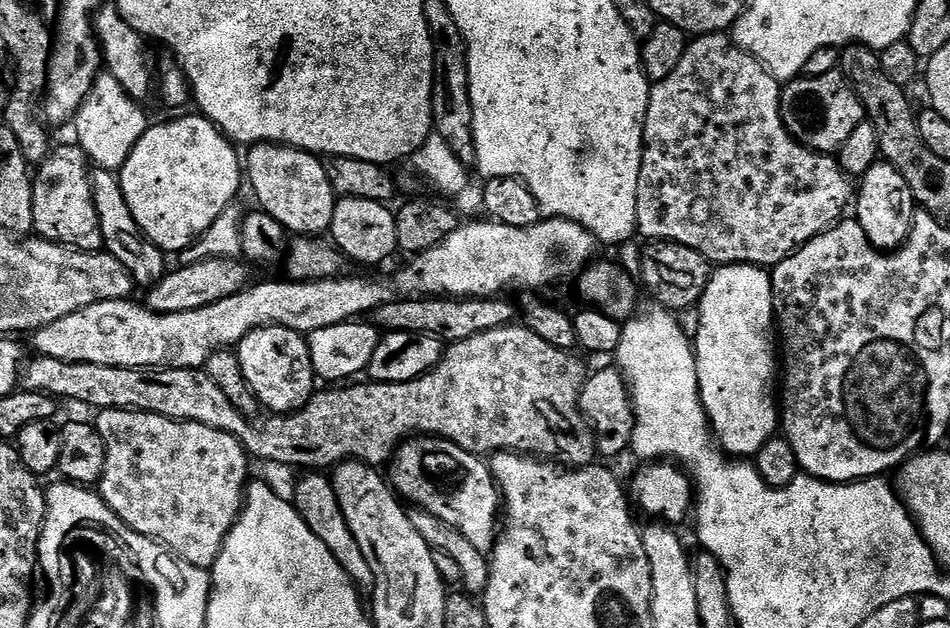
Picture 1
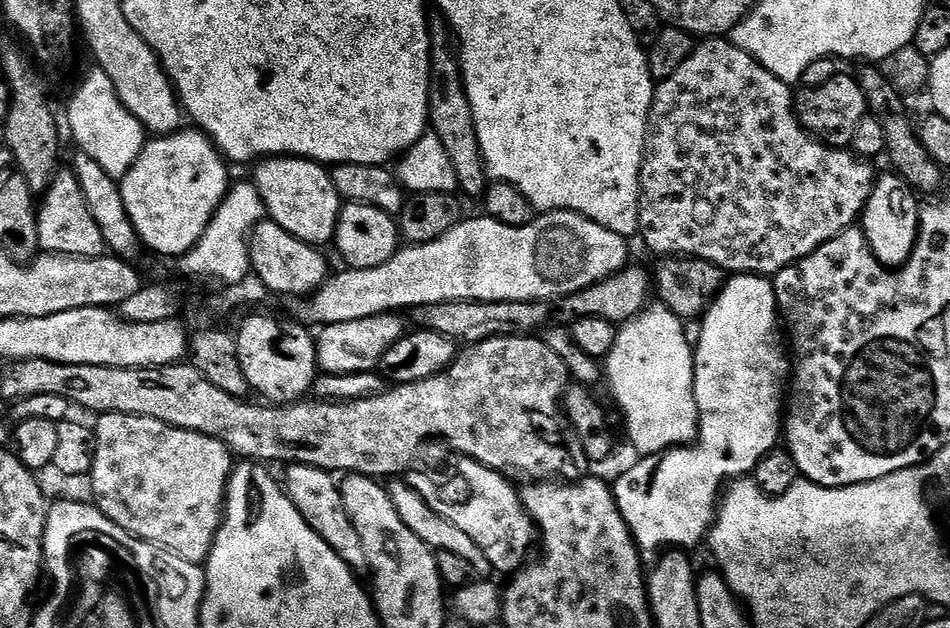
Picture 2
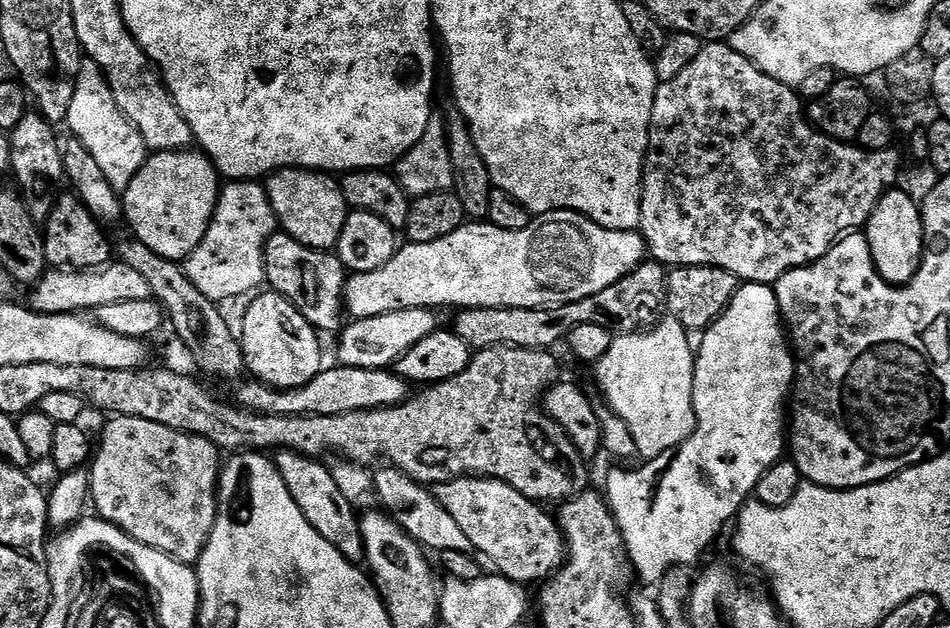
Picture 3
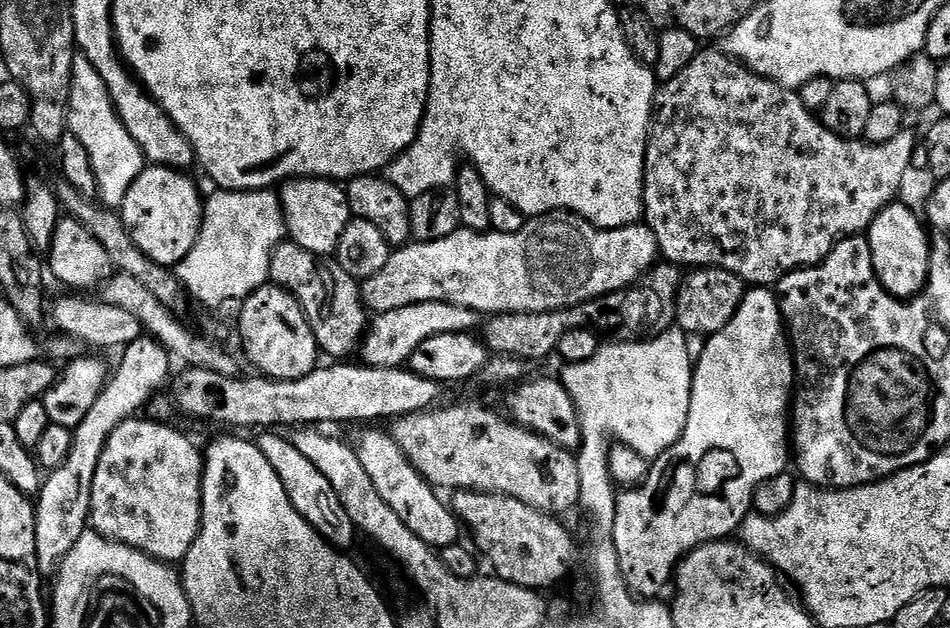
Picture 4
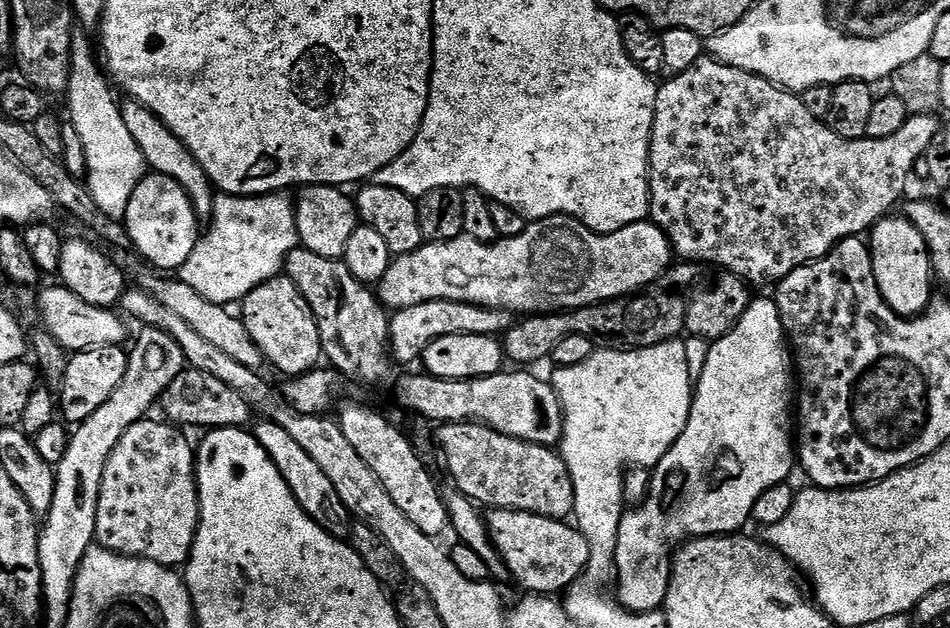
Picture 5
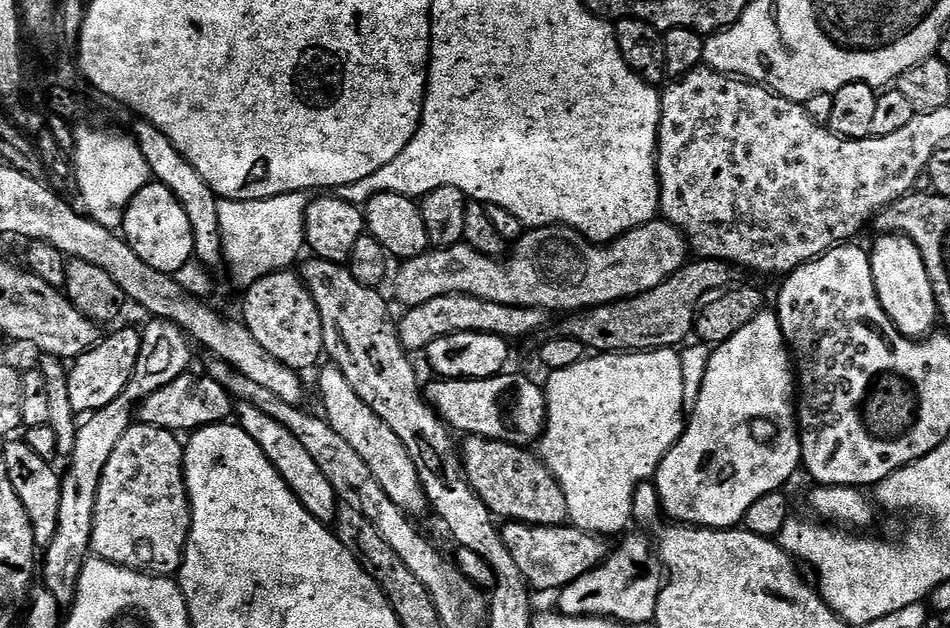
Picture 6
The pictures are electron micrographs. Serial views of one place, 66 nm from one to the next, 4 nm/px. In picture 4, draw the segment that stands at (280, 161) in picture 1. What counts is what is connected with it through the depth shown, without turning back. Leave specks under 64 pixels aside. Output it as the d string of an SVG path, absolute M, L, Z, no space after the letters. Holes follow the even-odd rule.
M297 178L279 189L280 205L284 211L287 239L315 256L331 257L342 238L342 230L354 218L348 205L348 193L335 180Z

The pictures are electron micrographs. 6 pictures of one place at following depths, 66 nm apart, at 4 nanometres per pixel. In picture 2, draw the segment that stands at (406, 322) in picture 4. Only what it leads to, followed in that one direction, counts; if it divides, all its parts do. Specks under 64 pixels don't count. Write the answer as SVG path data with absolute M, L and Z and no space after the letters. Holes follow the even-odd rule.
M383 312L380 316L358 318L358 322L326 324L319 329L316 341L316 363L321 373L329 376L376 372L382 358L396 342L406 335L399 315Z

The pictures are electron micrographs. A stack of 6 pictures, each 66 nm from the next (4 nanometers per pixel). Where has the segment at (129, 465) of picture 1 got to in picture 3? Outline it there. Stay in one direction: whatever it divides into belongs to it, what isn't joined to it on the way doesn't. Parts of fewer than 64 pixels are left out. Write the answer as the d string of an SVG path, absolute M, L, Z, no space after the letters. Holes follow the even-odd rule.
M113 415L109 420L112 421L105 426L100 440L98 436L98 447L95 449L94 459L90 464L90 504L93 509L96 507L95 515L101 520L118 526L123 532L130 534L130 538L134 538L154 550L162 550L174 557L178 562L195 565L202 554L202 550L208 545L210 534L214 530L218 485L222 471L222 459L220 460L220 456L222 457L221 449L215 448L206 438L191 436L188 432L170 430L170 426L162 426L158 422L146 422L146 418Z

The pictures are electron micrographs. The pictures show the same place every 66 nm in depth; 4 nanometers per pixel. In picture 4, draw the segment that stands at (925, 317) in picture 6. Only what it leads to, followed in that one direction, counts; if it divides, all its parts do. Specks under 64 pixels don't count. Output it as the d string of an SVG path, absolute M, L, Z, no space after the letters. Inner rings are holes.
M900 203L887 204L880 211L868 227L866 239L868 252L872 256L872 271L880 280L880 285L896 299L906 301L919 296L928 283L930 239L928 240L925 221L916 217L914 209Z

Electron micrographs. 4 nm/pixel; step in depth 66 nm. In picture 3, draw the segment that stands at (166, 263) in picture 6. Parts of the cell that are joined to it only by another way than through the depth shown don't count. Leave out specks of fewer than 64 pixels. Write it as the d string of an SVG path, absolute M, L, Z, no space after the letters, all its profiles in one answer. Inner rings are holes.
M157 152L149 155L122 194L123 219L132 227L131 235L150 246L154 254L183 262L202 242L220 201L221 187L220 173L203 152Z

